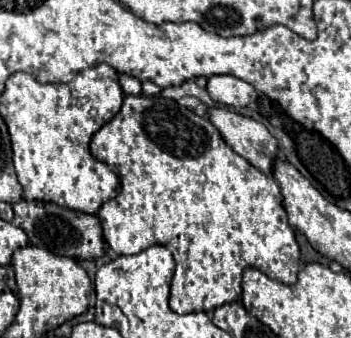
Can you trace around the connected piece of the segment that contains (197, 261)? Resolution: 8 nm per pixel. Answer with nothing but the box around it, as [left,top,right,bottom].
[91,95,299,315]

